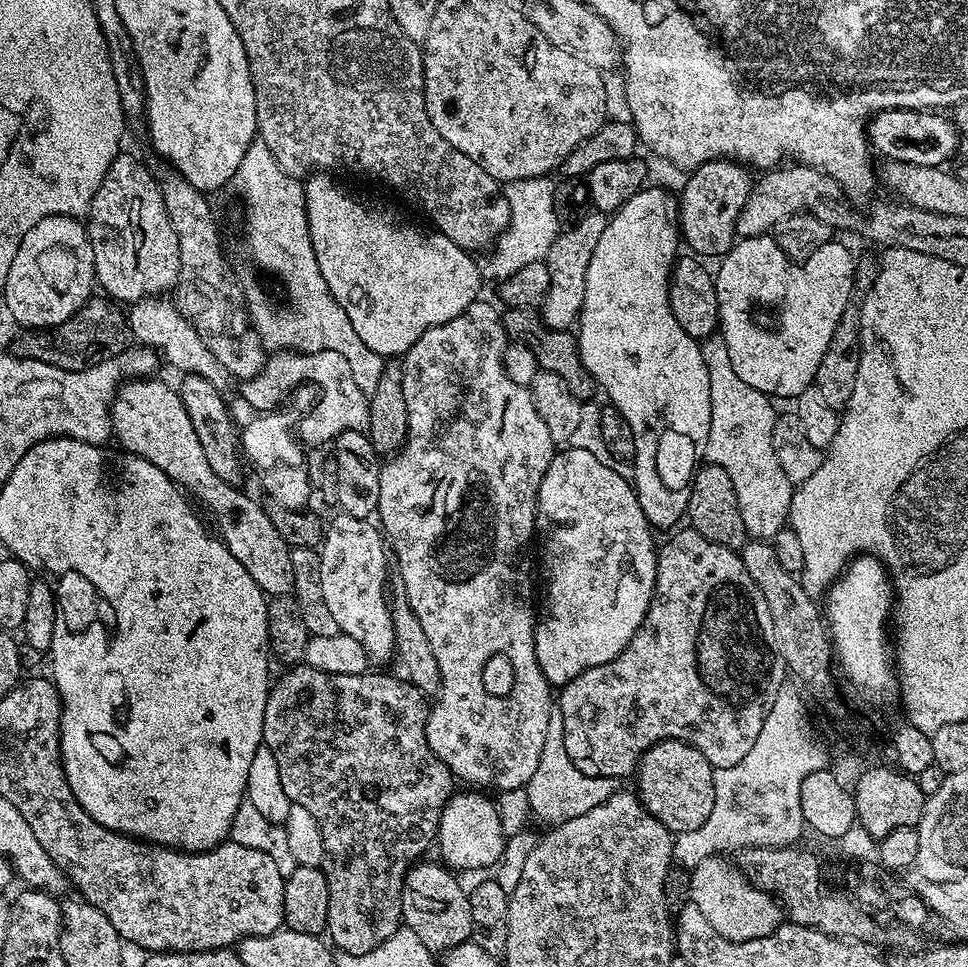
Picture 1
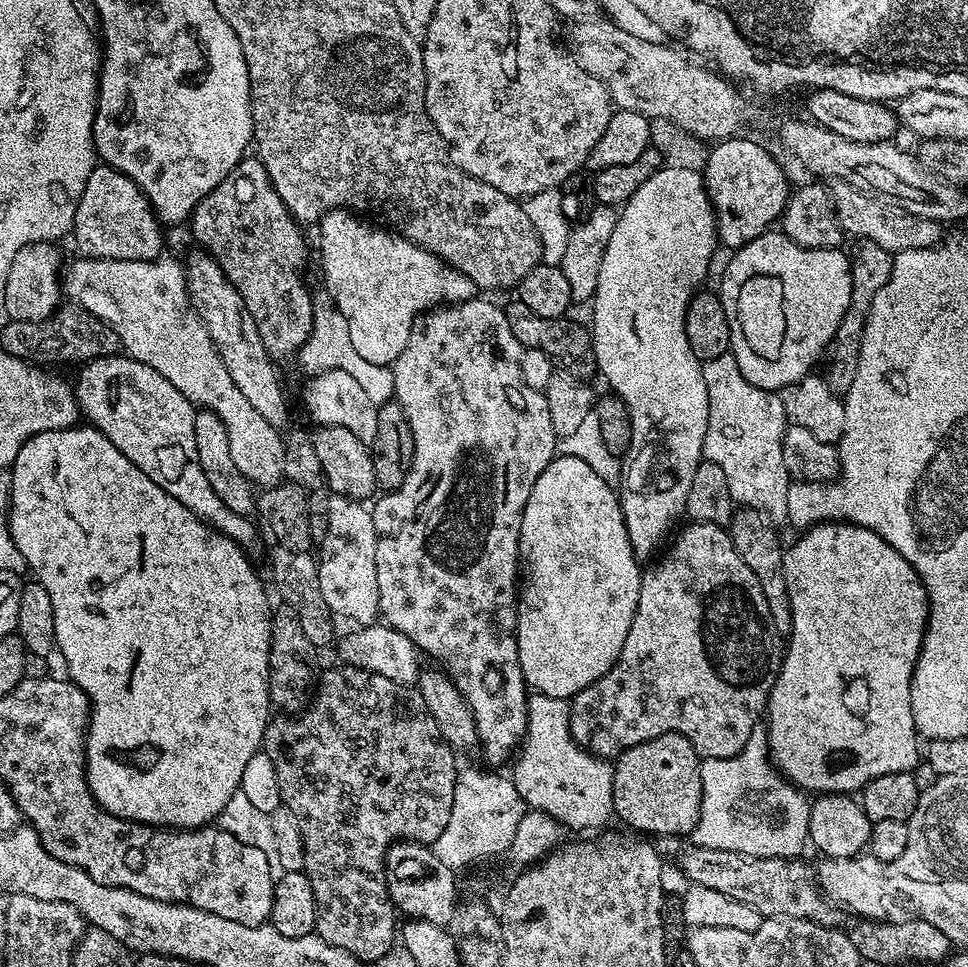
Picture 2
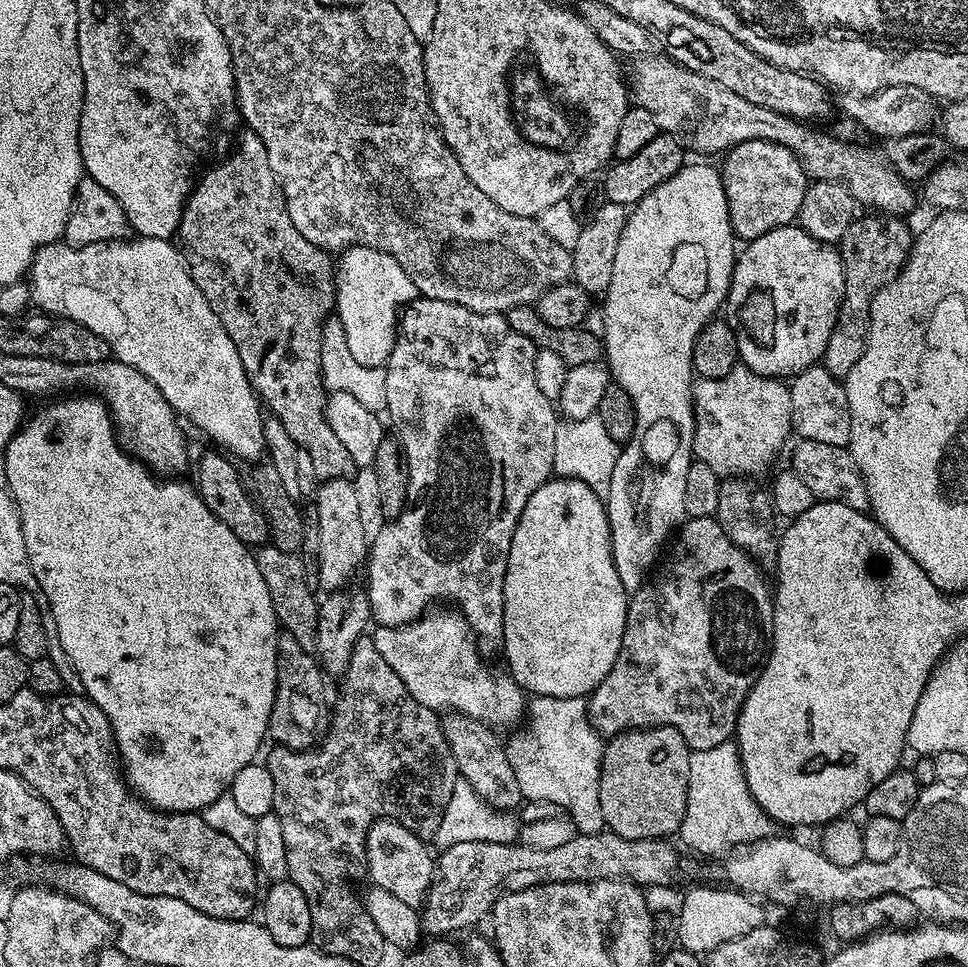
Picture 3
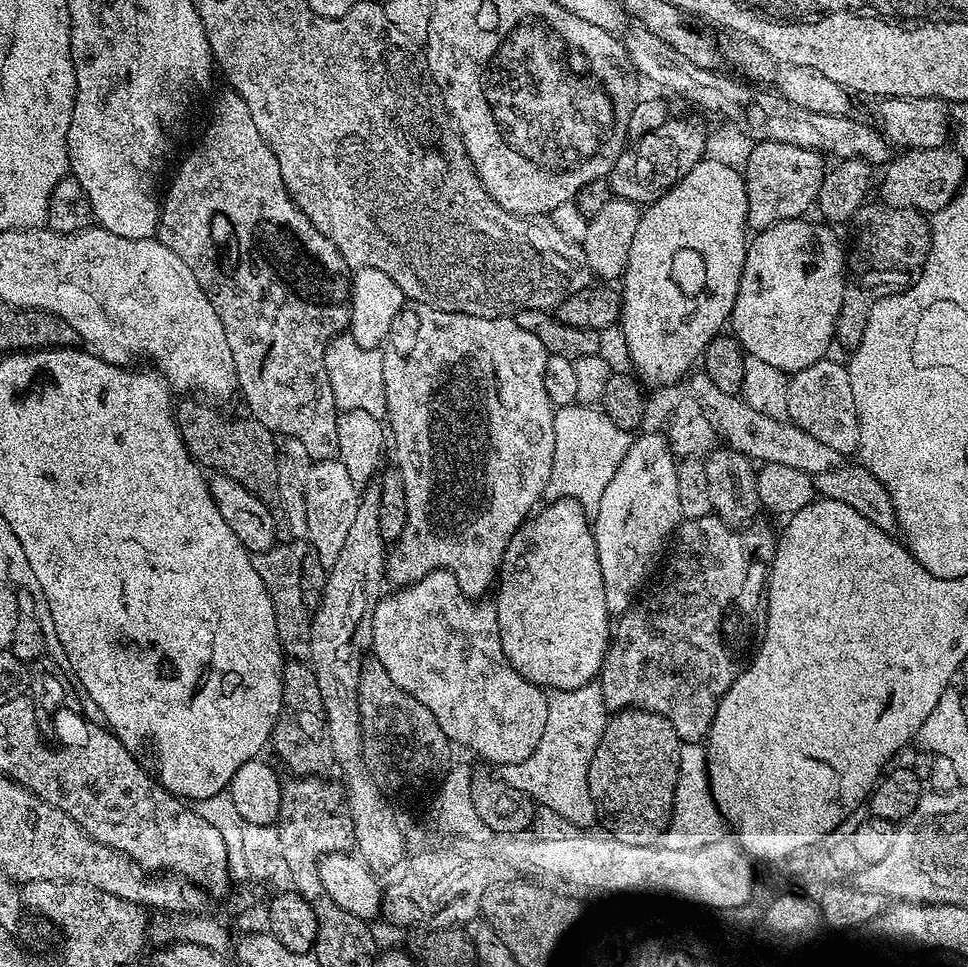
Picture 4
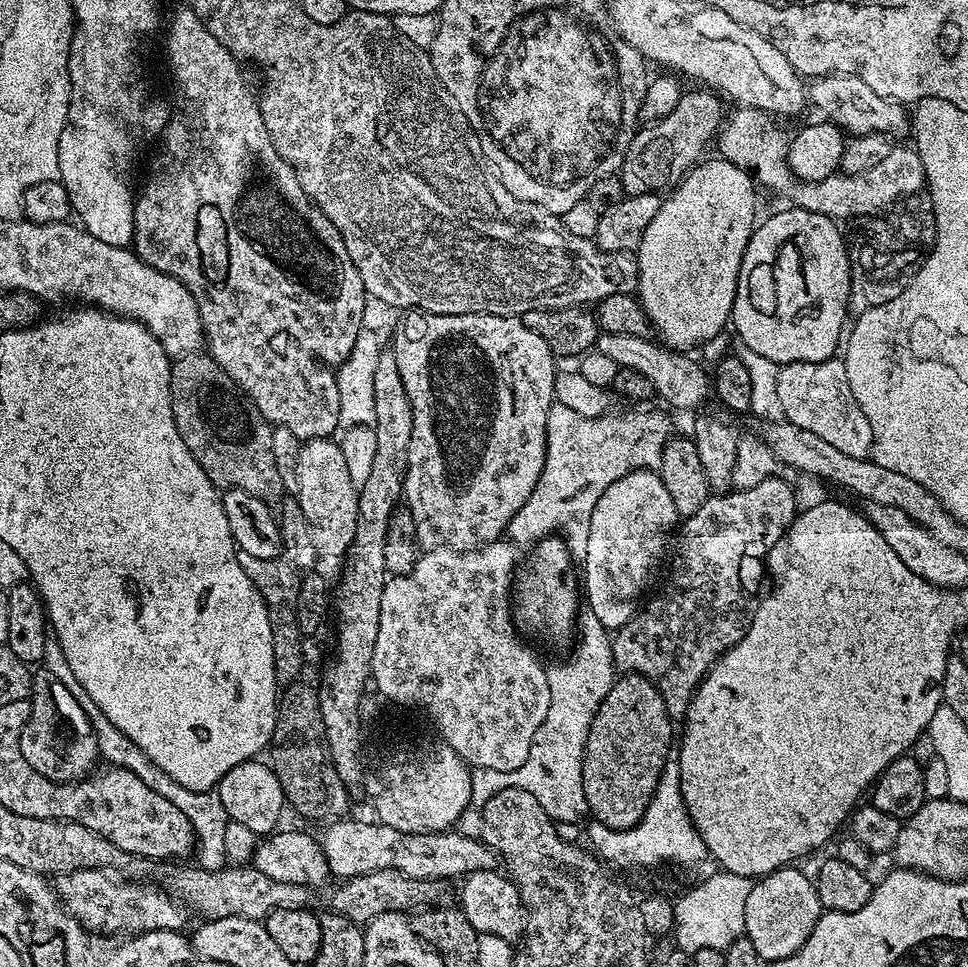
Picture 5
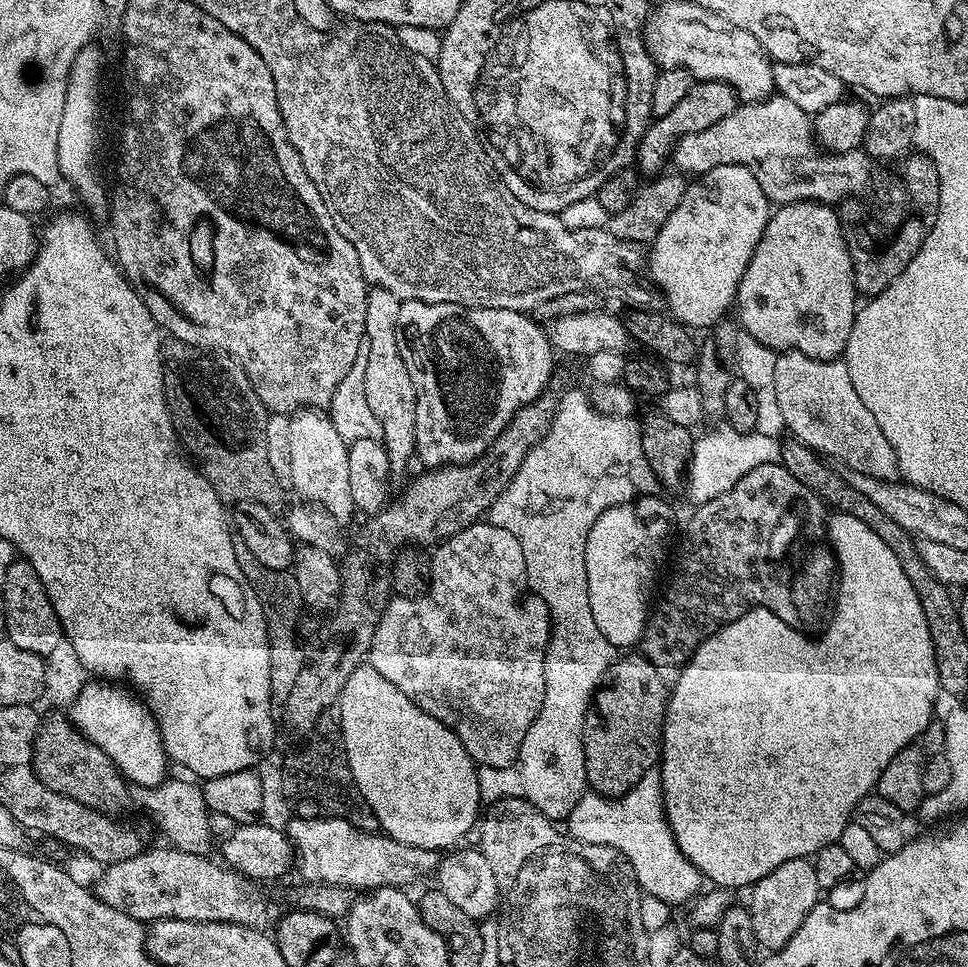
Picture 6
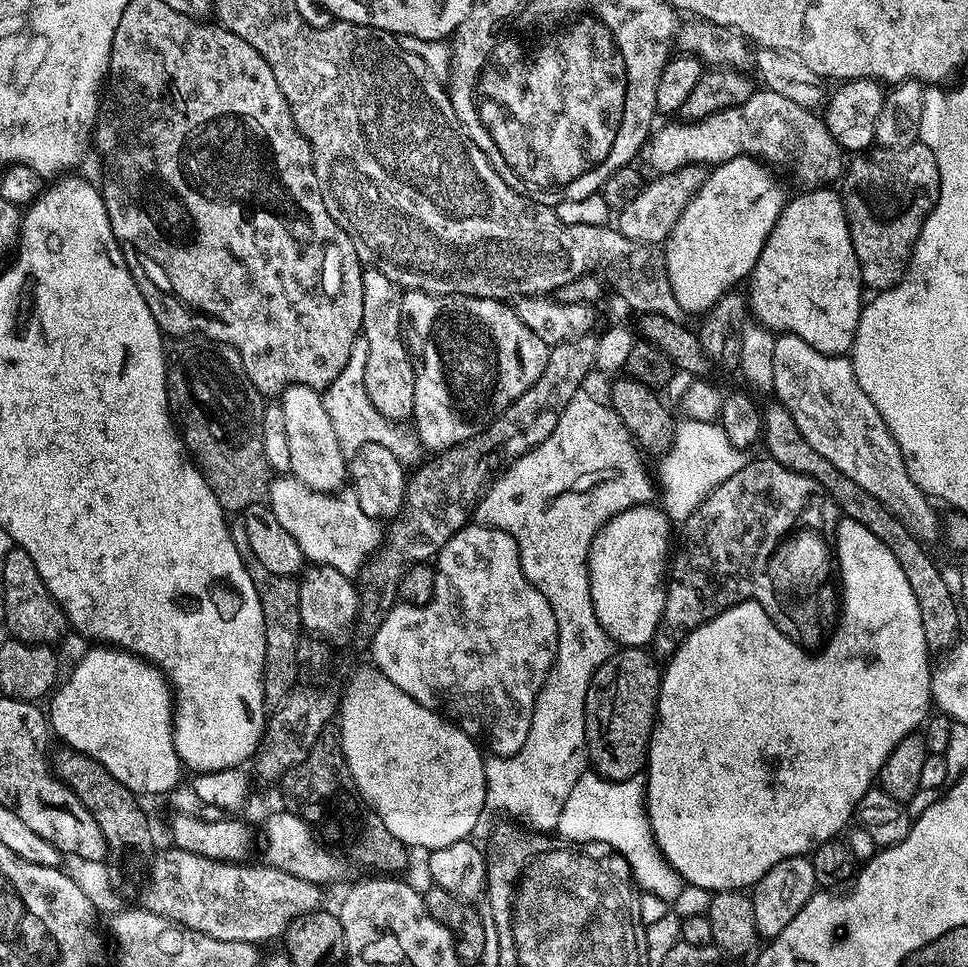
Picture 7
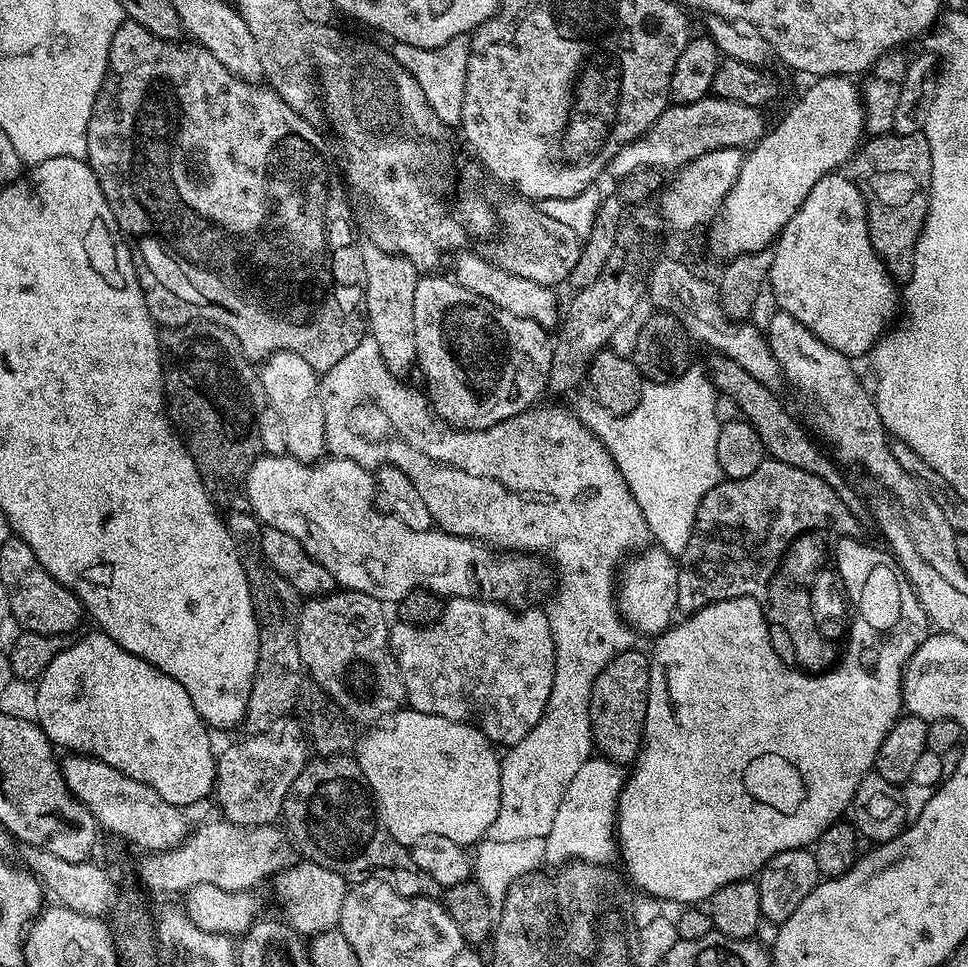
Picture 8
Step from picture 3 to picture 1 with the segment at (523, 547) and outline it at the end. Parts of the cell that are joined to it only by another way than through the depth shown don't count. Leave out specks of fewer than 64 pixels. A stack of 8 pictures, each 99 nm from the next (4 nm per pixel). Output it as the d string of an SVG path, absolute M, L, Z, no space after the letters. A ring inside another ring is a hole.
M571 446L557 451L548 464L546 474L542 478L542 486L538 486L536 499L536 526L541 533L548 535L544 544L544 576L548 579L548 601L544 604L544 613L539 613L534 634L534 654L538 658L538 666L542 674L553 686L563 686L568 680L586 668L602 666L602 662L610 662L634 638L638 626L642 626L642 618L646 618L646 610L652 601L652 592L656 588L656 553L658 540L655 540L654 529L649 524L646 514L642 514L642 506L636 497L635 487L620 472L611 468L611 463L605 462L601 457L590 454L590 450L582 450Z

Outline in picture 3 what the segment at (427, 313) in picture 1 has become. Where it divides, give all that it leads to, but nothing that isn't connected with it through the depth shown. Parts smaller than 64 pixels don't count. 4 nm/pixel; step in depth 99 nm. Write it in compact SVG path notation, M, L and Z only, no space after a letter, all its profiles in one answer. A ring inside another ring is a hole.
M353 244L351 248L343 249L339 253L335 265L336 307L334 312L342 322L342 330L346 330L346 346L350 346L350 354L354 354L355 360L362 362L362 366L384 368L394 350L401 311L417 299L418 293L414 282L410 278L410 274L406 274L406 270L400 265L398 258L365 244Z

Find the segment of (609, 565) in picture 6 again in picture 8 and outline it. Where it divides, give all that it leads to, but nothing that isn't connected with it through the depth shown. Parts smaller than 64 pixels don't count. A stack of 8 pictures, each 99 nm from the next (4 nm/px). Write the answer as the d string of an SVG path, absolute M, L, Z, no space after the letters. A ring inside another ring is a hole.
M659 546L651 547L645 552L638 553L637 556L629 555L623 561L618 572L618 607L624 621L637 633L645 632L649 638L655 638L661 632L668 631L674 620L672 615L677 615L680 565L677 557L666 550L662 550Z

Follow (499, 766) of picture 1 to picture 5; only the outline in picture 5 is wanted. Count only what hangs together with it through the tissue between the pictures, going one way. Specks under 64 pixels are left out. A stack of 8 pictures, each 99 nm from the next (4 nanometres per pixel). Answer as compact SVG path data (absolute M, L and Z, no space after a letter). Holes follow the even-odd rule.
M408 310L403 313L404 316L400 320L400 325L396 328L396 333L392 336L392 344L390 350L394 354L394 358L398 364L398 374L402 378L402 386L406 390L406 398L410 400L410 410L412 411L412 429L410 430L410 454L408 455L408 465L406 466L406 474L404 475L404 495L403 503L410 510L410 514L414 514L414 530L416 531L416 540L420 543L421 549L428 548L452 548L453 553L458 552L475 552L478 548L485 548L490 542L501 539L507 533L508 523L514 518L514 514L518 510L522 510L522 506L526 502L526 498L530 498L530 494L534 490L534 486L538 486L538 478L544 469L544 459L546 458L546 446L548 445L548 415L554 403L553 396L555 394L555 378L558 373L557 361L554 359L550 346L546 346L546 342L542 342L542 338L538 338L538 334L534 334L534 330L526 330L523 319L514 316L495 316L494 314L434 314L433 312L421 312L419 310Z

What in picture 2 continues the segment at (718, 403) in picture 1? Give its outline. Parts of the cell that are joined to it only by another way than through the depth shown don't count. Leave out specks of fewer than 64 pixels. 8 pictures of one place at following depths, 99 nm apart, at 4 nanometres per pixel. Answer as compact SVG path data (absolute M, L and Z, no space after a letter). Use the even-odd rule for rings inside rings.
M731 351L720 357L710 358L700 365L702 378L706 382L708 395L708 421L706 422L706 438L704 439L703 459L722 466L726 473L726 486L730 486L733 501L741 509L758 511L767 521L780 526L788 520L788 486L790 477L786 470L786 462L782 462L782 438L784 430L790 423L790 412L775 392L767 392L742 378L742 370L738 370L738 362Z

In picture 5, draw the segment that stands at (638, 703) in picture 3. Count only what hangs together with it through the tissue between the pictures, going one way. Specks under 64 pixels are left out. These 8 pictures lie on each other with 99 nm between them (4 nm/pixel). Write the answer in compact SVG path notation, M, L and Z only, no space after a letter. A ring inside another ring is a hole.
M771 476L758 482L758 486L709 495L708 501L679 525L680 545L676 548L672 577L664 593L654 597L648 605L645 603L626 626L615 629L612 660L617 669L624 674L645 676L662 694L669 716L688 715L692 697L705 674L748 632L744 629L744 596L740 596L740 584L736 584L736 564L740 564L740 552L744 552L744 548L752 548L752 544L774 546L784 537L798 515L792 487L789 481Z

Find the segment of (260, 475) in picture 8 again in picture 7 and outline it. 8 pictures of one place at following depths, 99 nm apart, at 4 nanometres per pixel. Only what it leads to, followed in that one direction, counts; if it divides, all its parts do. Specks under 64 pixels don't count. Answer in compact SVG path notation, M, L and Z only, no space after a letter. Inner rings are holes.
M280 474L268 485L266 503L274 518L282 522L282 530L286 530L286 534L298 542L305 561L312 563L313 560L316 563L313 565L333 568L343 576L356 578L377 555L382 544L382 528L377 521L362 514L362 506L358 506L355 491L344 491L319 492L301 484L291 474Z

